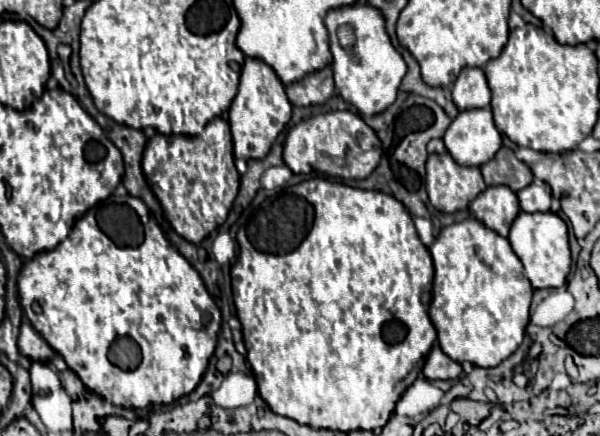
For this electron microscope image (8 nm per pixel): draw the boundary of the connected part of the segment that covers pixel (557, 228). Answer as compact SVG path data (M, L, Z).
M520 212L514 220L508 240L512 250L524 264L524 276L532 282L534 288L560 288L566 284L570 272L570 244L568 244L568 226L554 212Z

